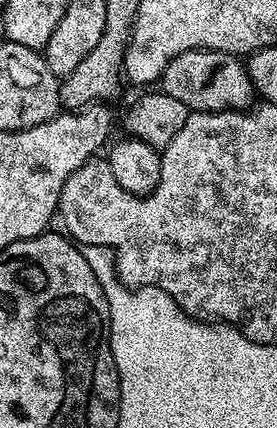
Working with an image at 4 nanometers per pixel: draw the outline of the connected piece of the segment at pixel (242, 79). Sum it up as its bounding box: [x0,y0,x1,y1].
[158,49,254,113]

